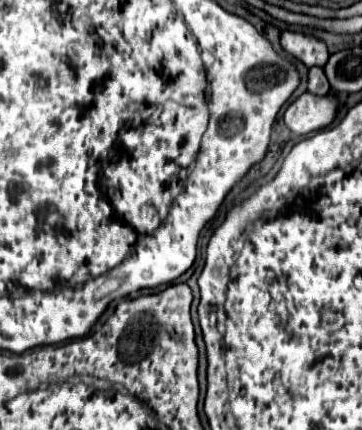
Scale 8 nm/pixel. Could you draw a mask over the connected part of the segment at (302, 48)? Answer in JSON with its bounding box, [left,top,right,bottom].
[281,31,329,67]

